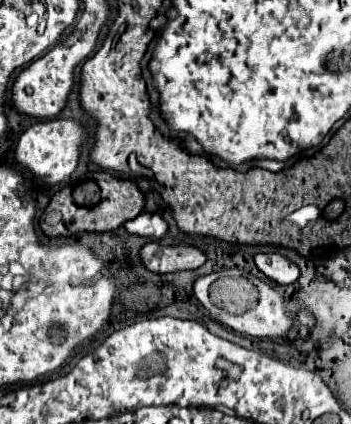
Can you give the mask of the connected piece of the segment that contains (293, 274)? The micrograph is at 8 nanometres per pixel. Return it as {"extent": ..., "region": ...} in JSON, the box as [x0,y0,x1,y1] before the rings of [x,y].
{"extent":[254,252,300,286],"region":[[[272,252],[272,254],[256,254],[254,260],[256,260],[258,270],[266,278],[274,280],[276,284],[282,284],[282,286],[294,284],[298,280],[298,276],[300,276],[298,266],[294,262],[290,262],[290,260],[286,260],[282,254],[276,254],[276,252]]]}

